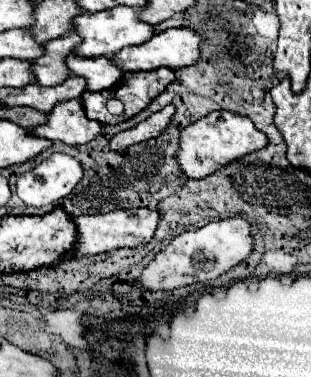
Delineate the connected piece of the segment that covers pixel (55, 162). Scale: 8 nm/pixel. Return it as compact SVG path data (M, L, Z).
M52 153L34 169L22 173L16 183L18 197L32 207L46 207L66 197L82 179L82 165L66 155Z

